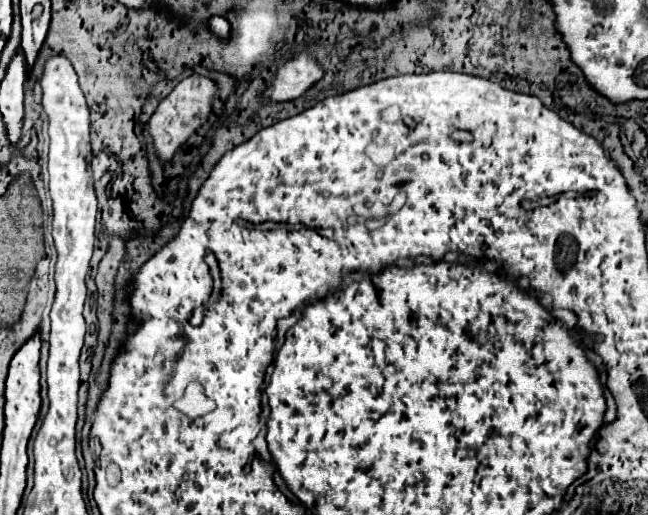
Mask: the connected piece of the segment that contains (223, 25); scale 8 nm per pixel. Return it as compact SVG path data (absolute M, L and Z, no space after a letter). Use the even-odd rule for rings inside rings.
M211 17L209 19L209 29L213 29L221 39L225 39L225 37L229 37L229 21L227 19L223 19L223 17Z

